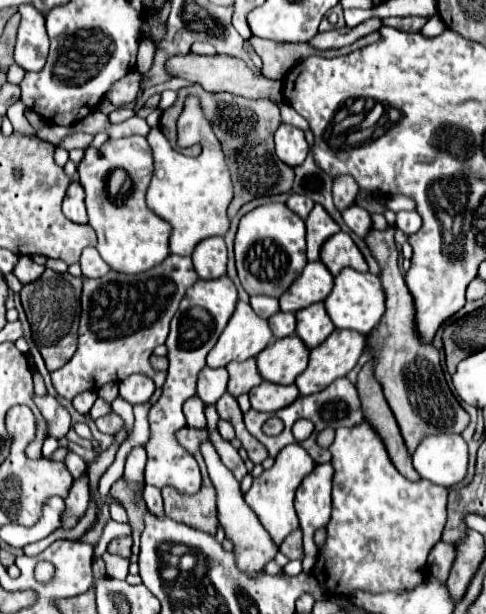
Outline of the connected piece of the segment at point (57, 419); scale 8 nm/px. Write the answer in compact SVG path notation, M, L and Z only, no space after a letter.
M42 396L42 398L34 398L38 410L42 412L44 420L46 420L46 426L48 426L48 436L60 440L68 434L70 430L70 414L66 408L62 408L58 404L56 398L52 396Z

